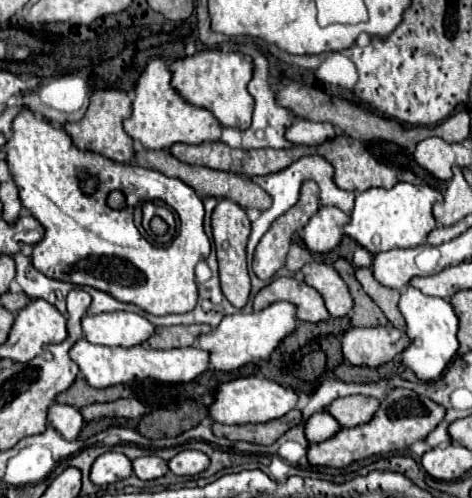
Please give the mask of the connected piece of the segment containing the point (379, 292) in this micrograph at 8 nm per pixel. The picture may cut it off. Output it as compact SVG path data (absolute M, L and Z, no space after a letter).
M357 267L355 277L361 283L363 291L381 307L381 311L385 313L385 317L389 319L389 323L393 327L397 327L399 331L405 331L405 319L403 319L403 315L397 309L399 291L397 289L389 289L389 287L381 285L379 281L375 281L375 277L371 275L369 267Z

